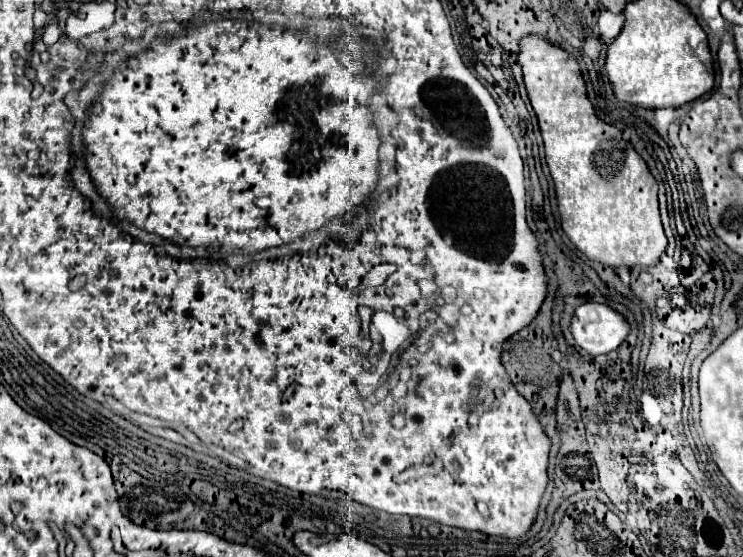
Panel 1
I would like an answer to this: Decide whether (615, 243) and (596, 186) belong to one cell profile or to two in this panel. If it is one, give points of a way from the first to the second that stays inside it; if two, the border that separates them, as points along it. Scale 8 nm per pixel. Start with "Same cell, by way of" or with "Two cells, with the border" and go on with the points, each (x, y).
Same cell, by way of (610, 214)

